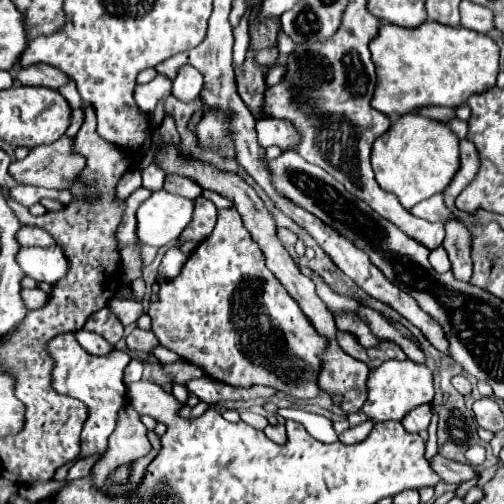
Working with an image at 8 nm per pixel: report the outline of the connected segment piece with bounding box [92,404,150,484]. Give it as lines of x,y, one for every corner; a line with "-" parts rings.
130,404
122,406
118,412
116,430
108,440
108,450
102,460
92,468
96,484
104,484
108,474
124,462
132,462
150,452
150,442
146,438
146,426
140,422
136,410

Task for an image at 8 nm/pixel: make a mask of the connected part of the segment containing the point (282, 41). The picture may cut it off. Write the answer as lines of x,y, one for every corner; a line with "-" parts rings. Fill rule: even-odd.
280,32
278,34
278,50
280,50
280,54
282,56
290,56
294,52
294,48
296,48
296,44
284,32

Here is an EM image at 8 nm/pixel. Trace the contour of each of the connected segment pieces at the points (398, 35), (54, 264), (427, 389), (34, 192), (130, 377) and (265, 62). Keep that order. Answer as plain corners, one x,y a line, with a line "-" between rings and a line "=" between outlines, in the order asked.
426,20
418,28
400,28
394,24
384,24
380,26
378,38
370,42
370,52
372,52
372,62
378,74
378,84
376,84
376,92
372,98
372,106
388,116
392,114
404,116
424,106
458,108
472,94
492,88
500,72
500,48
490,36
476,34
474,30
468,30
468,28
450,28
434,20
=
60,246
50,248
22,248
18,252
18,262
26,276
38,282
54,284
68,272
68,258
=
388,360
368,374
368,400
364,412
372,422
402,420
410,410
420,404
428,404
434,398
434,380
426,364
416,364
412,360
=
16,186
10,190
10,198
22,204
24,208
30,208
32,204
40,202
42,198
54,198
54,200
66,200
66,192
62,190
48,190
48,188
36,188
36,186
=
132,360
128,366
126,366
126,372
124,372
124,382
130,384
130,382
136,382
142,378
142,362
140,360
=
270,48
270,50
260,50
256,52
256,62
262,64
264,68
272,68
278,60
278,50
276,48

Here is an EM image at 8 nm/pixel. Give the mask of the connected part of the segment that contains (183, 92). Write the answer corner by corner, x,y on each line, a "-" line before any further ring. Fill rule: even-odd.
182,66
178,70
176,80
172,82
172,94
184,102
190,102
196,98
202,90
202,74
198,70
192,70
192,66

